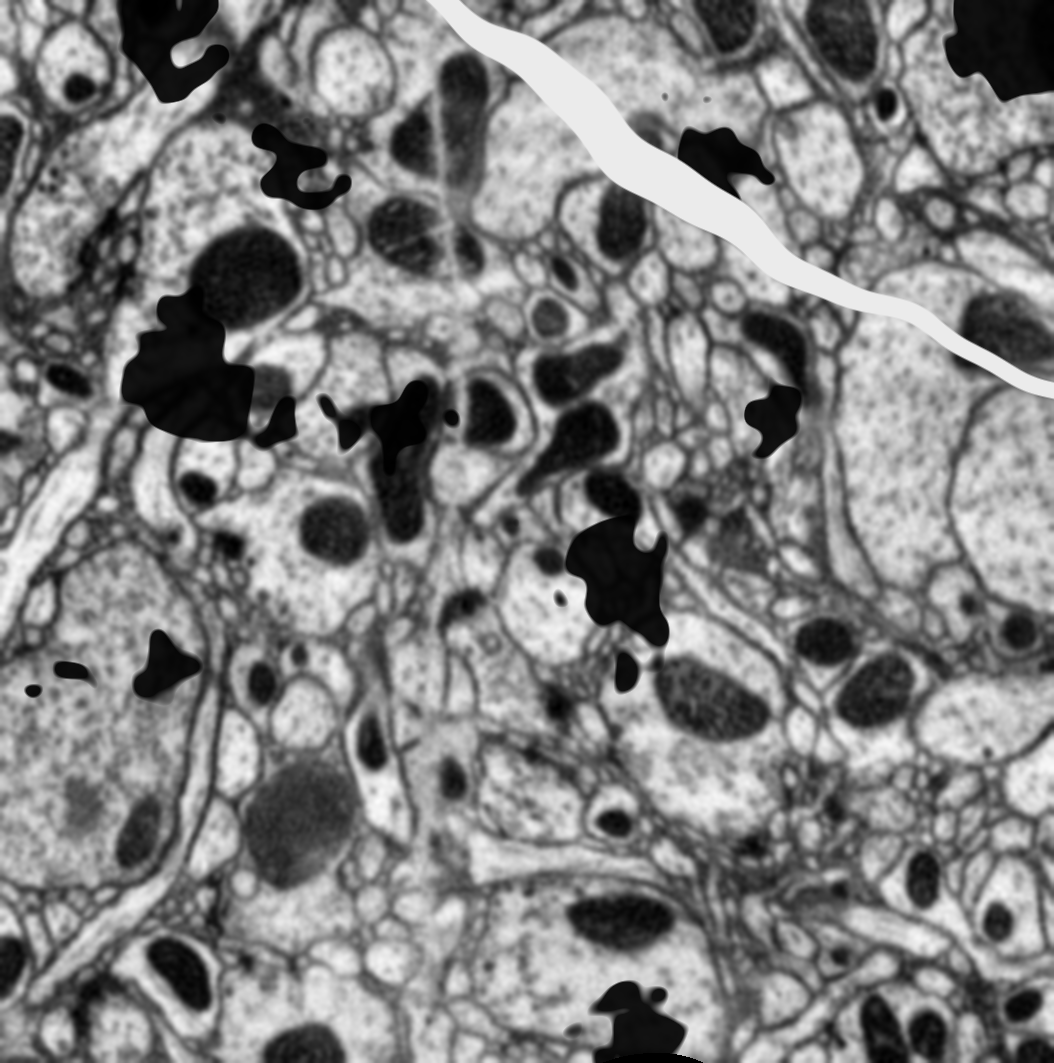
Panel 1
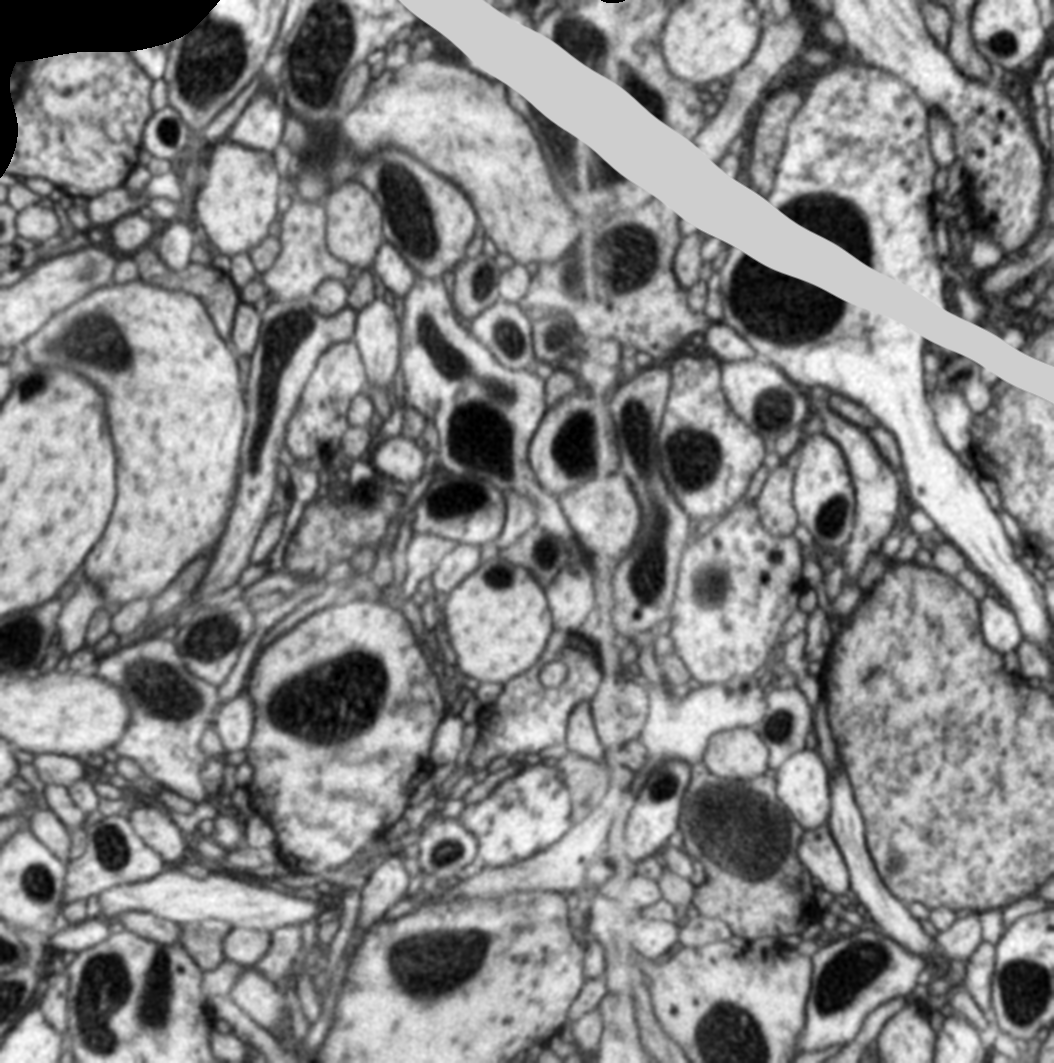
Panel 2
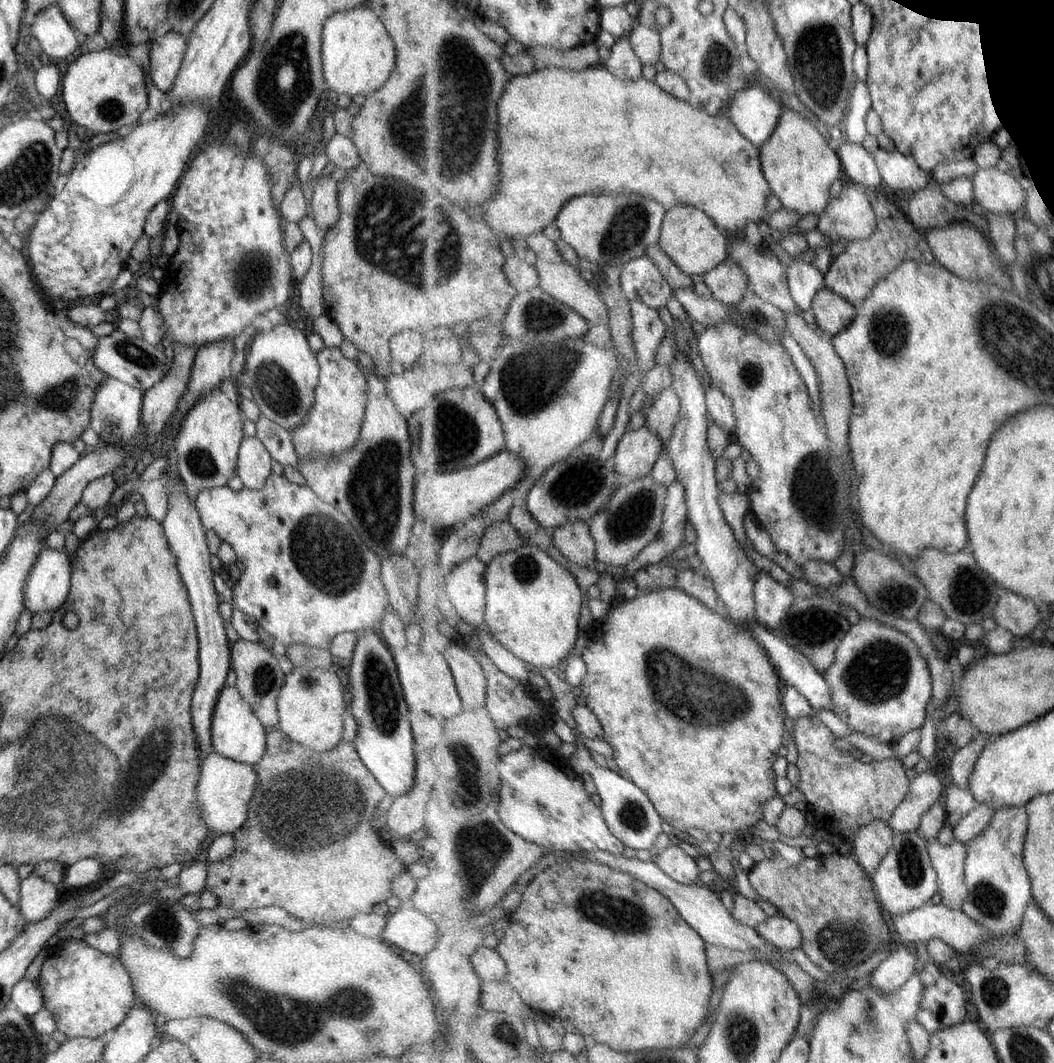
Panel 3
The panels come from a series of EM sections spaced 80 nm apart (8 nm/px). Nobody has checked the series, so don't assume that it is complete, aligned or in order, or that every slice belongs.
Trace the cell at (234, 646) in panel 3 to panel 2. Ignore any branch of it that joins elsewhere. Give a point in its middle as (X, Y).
(789, 717)

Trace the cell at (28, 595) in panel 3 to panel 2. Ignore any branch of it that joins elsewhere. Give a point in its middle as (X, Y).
(999, 627)

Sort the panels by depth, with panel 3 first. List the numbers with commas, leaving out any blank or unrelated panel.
3, 1, 2

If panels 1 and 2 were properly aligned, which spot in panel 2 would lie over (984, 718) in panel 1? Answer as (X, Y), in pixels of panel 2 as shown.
(43, 712)

